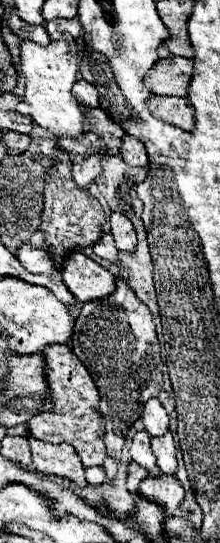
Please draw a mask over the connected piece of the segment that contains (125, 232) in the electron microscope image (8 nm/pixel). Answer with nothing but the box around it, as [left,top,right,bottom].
[110,212,136,252]

